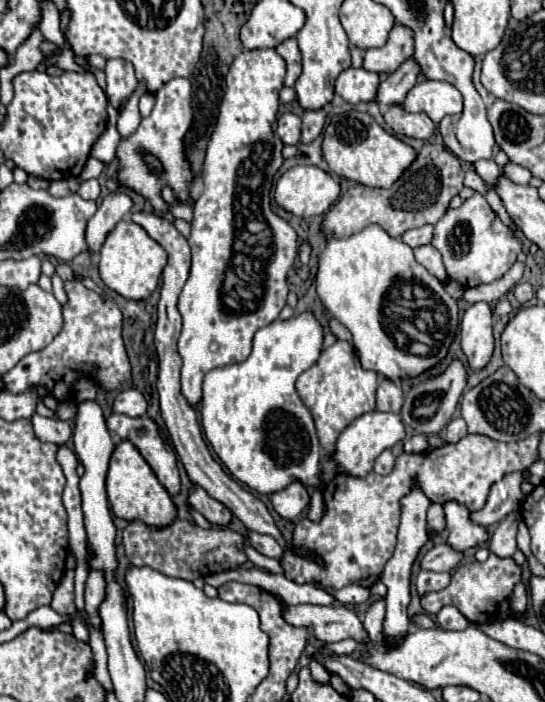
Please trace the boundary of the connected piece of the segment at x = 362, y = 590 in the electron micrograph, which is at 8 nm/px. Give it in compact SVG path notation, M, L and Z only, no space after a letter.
M315 583L314 586L330 591L340 603L364 603L370 597L370 591L366 587L360 587L360 585L346 585L342 589L338 589L338 591L332 591L330 587L322 587L319 583Z

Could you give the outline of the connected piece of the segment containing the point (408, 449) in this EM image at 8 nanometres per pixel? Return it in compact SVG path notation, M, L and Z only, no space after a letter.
M422 434L413 436L404 443L403 449L406 453L420 454L426 452L428 449L428 441L426 436Z

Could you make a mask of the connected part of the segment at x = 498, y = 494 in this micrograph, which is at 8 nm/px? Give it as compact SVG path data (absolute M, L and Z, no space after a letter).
M510 473L496 485L492 485L486 505L478 511L470 511L472 523L490 527L490 525L498 523L500 519L504 519L508 513L518 511L524 501L520 483L522 483L522 473Z

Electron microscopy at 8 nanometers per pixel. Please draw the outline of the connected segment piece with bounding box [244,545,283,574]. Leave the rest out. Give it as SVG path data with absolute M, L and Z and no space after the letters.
M245 545L244 552L249 561L256 567L269 571L271 573L283 574L283 569L278 560L266 557L258 553L252 546Z

